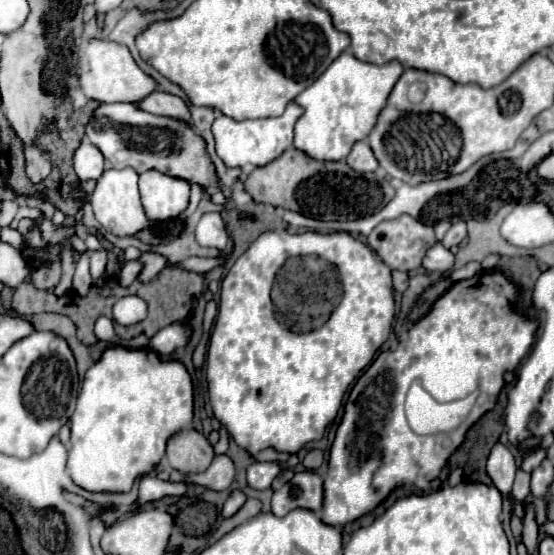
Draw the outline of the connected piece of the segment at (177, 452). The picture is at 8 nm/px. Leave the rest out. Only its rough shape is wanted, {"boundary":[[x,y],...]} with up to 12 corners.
{"boundary":[[197,430],[167,442],[169,466],[205,472],[215,452]]}

